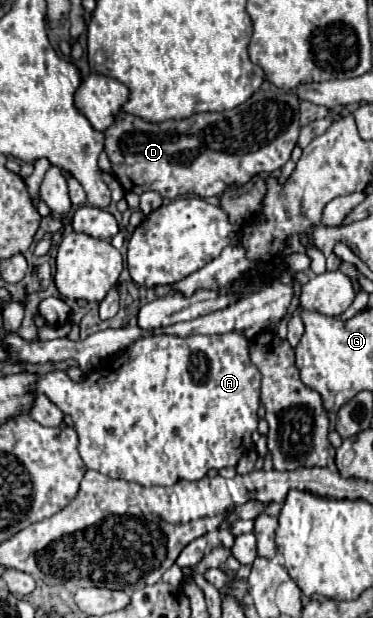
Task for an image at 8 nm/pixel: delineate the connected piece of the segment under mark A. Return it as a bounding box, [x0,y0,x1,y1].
[31,333,261,487]

